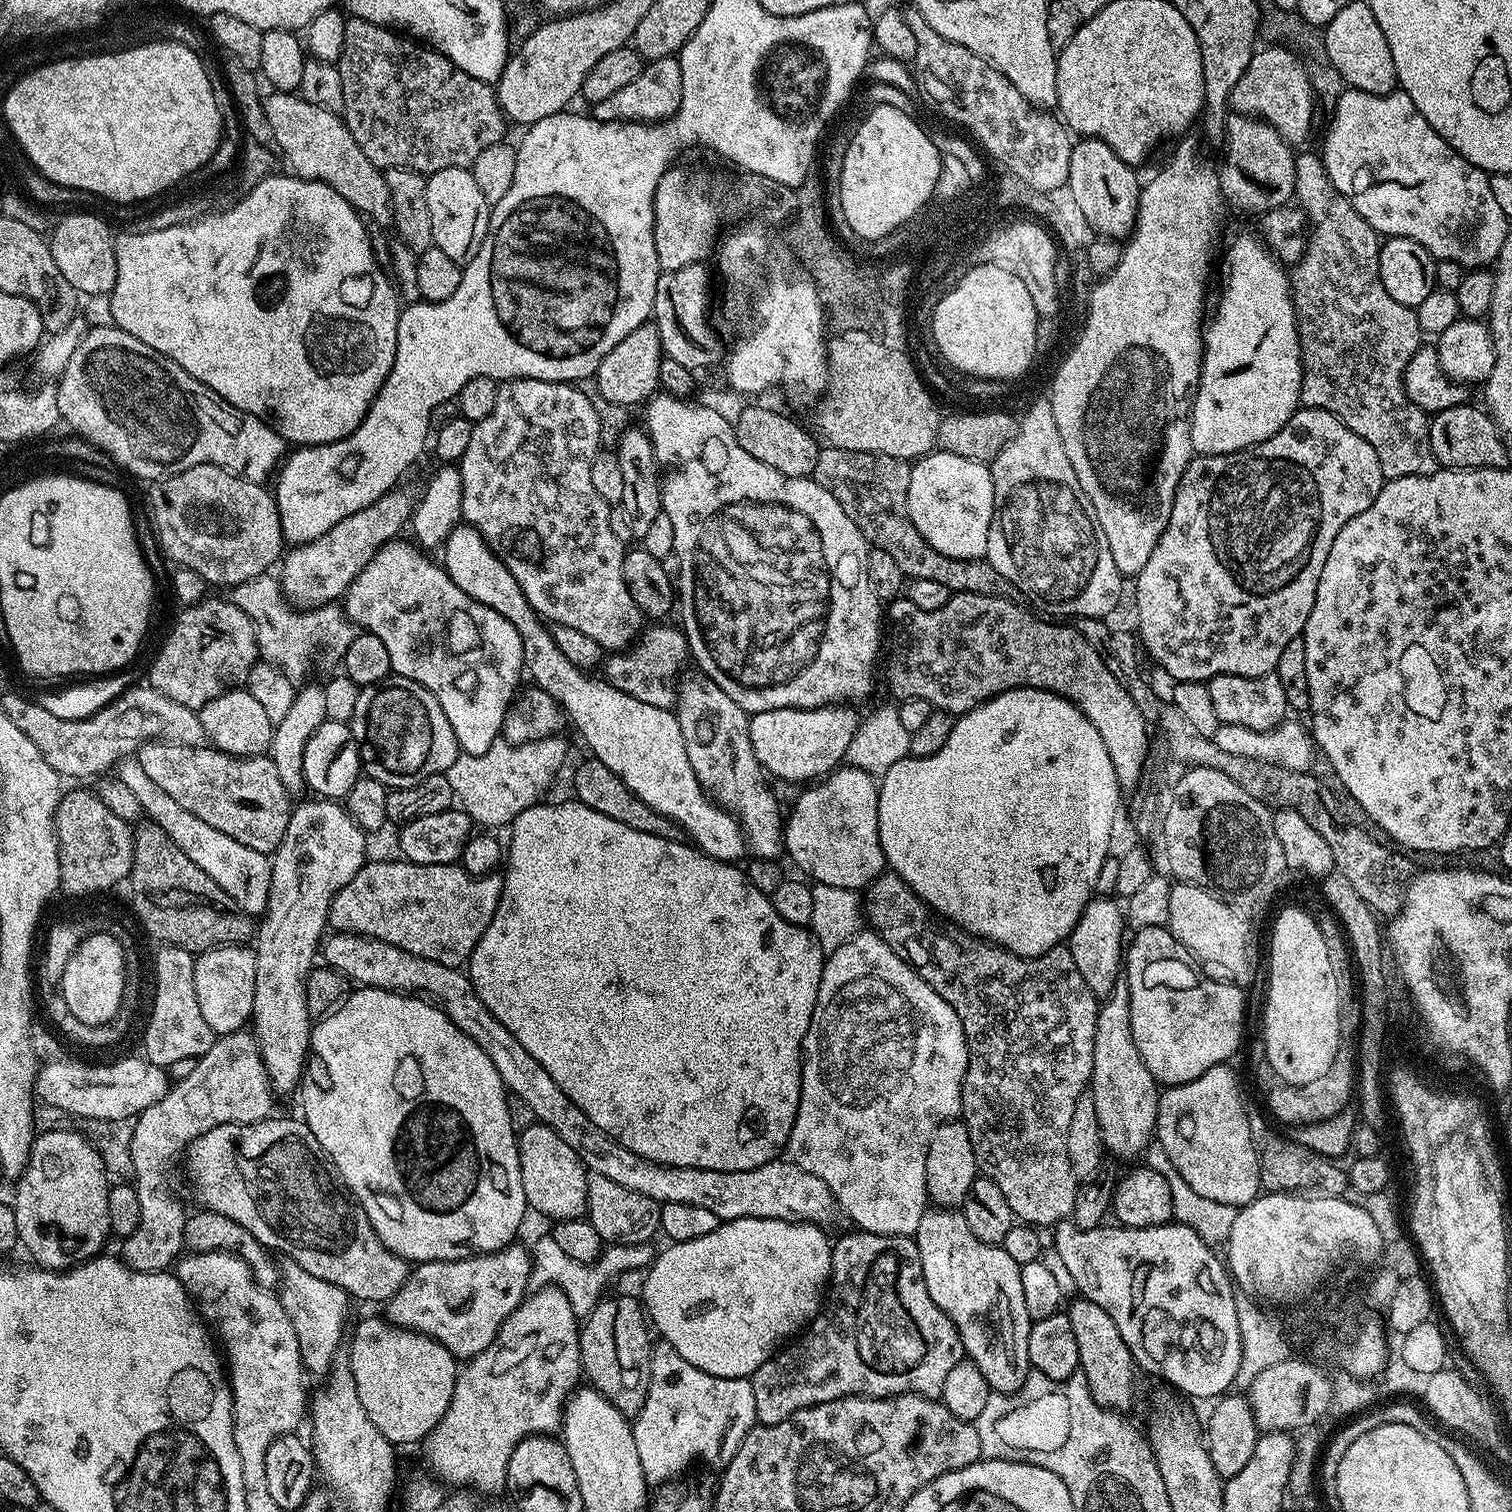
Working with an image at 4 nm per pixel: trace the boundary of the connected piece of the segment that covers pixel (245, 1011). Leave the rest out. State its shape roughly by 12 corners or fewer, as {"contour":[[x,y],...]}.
{"contour":[[255,951],[199,953],[198,1010],[217,1037],[252,1018]]}

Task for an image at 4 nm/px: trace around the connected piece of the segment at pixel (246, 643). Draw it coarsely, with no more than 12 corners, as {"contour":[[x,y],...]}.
{"contour":[[226,598],[181,611],[147,683],[197,710],[260,656]]}

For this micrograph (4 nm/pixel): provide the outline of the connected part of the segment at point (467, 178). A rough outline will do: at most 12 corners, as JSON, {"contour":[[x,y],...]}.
{"contour":[[467,168],[427,177],[434,247],[461,266],[492,208]]}

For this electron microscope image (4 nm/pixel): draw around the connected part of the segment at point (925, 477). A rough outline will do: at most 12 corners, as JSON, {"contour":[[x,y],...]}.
{"contour":[[987,463],[912,464],[908,516],[950,558],[988,555]]}

